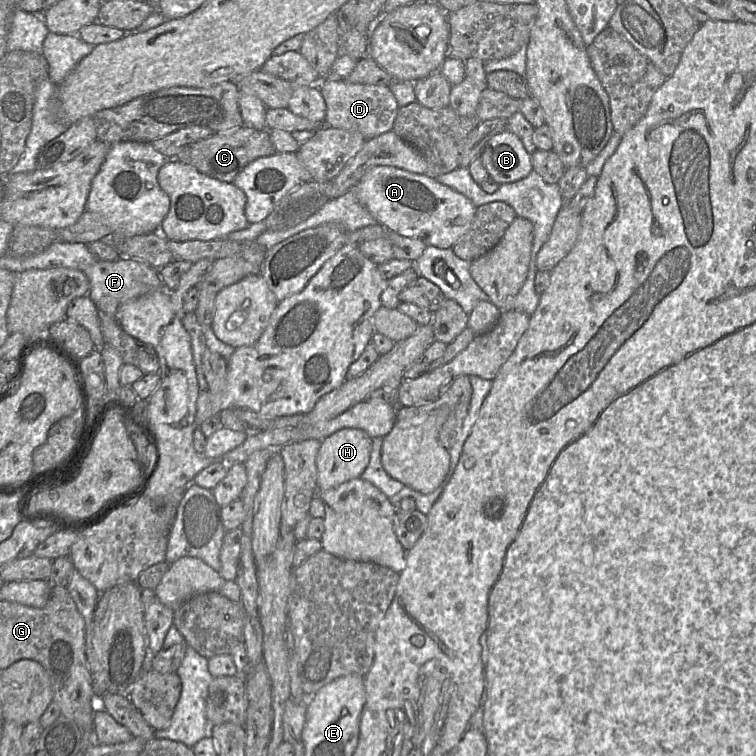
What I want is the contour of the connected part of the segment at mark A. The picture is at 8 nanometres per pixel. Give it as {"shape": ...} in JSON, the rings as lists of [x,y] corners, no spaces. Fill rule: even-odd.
{"shape":[[[393,166],[370,168],[353,188],[358,201],[371,213],[378,224],[400,236],[421,240],[427,246],[452,248],[469,230],[477,207],[463,194],[442,185],[426,174],[416,174]]]}

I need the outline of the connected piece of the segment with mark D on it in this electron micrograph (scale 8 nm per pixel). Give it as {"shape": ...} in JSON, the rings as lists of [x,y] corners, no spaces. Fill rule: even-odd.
{"shape":[[[321,79],[318,87],[326,104],[324,124],[333,128],[359,132],[366,140],[393,129],[399,106],[389,86]]]}

